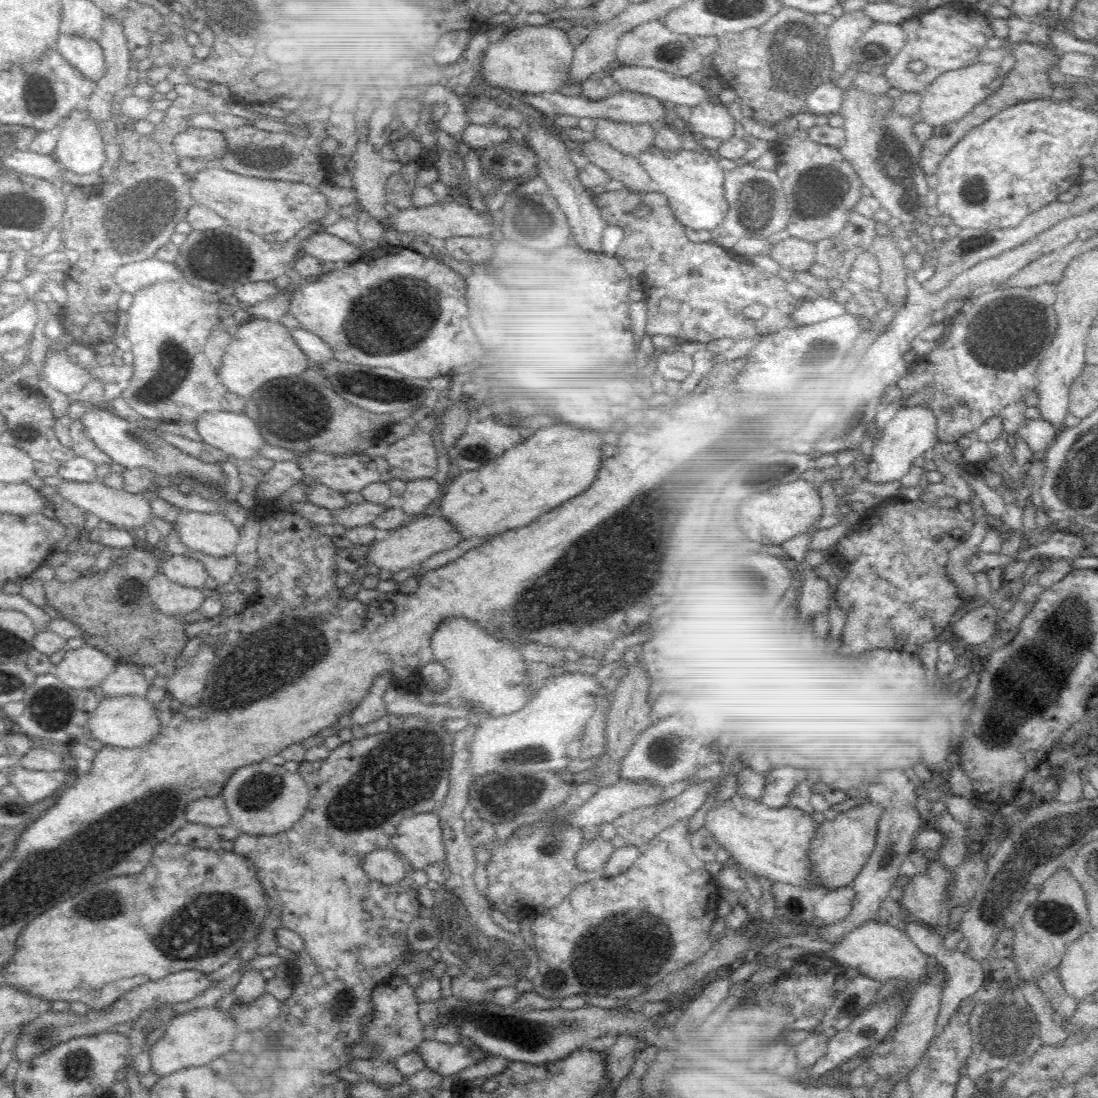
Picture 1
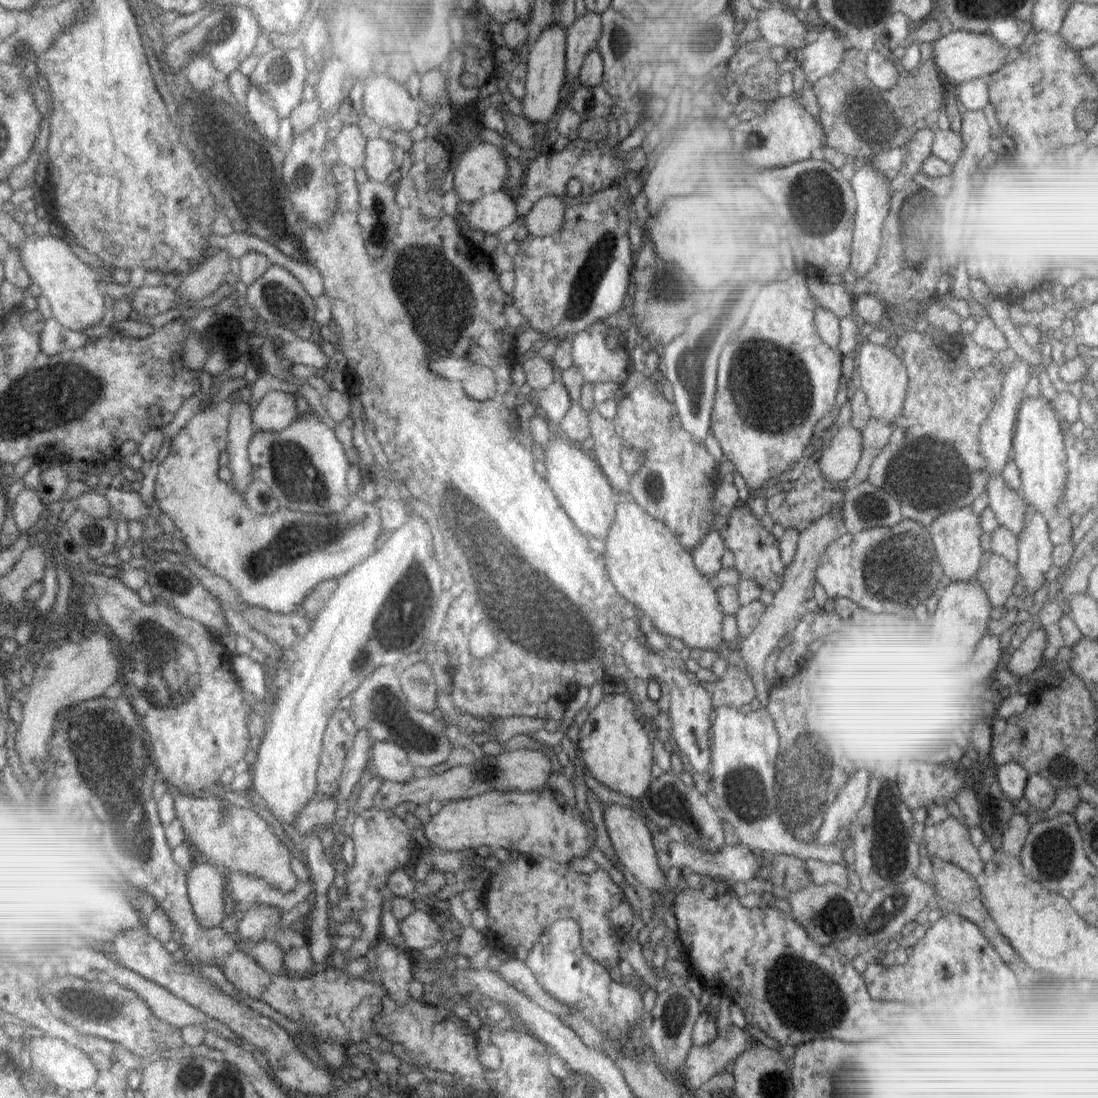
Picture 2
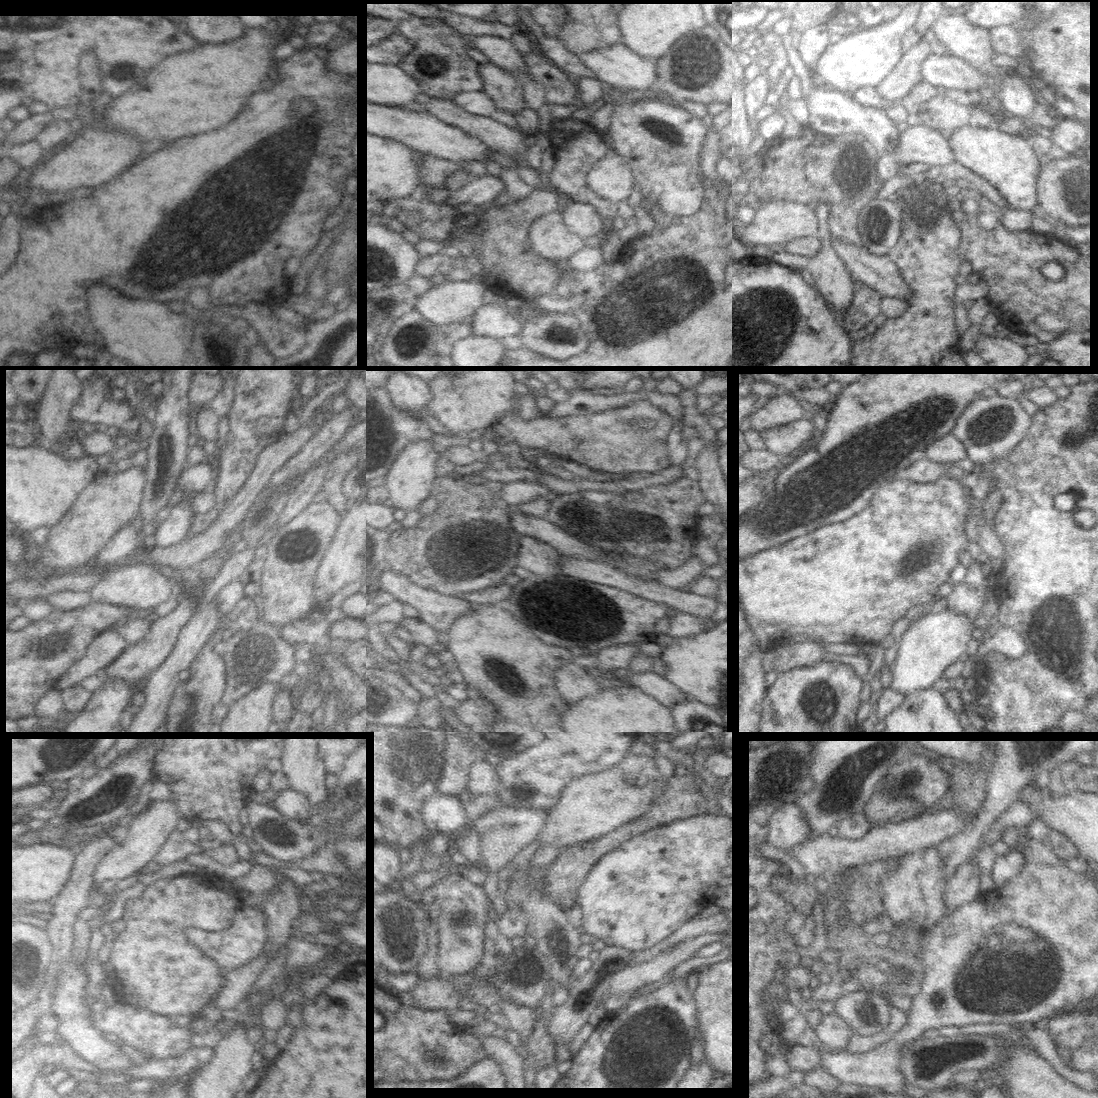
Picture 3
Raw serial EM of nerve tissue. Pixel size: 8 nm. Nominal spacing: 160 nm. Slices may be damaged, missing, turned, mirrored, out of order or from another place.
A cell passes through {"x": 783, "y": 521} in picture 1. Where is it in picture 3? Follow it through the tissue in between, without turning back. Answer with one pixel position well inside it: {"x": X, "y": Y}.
{"x": 33, "y": 874}

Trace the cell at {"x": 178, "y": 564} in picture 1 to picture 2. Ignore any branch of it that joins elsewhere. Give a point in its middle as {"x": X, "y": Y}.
{"x": 494, "y": 210}

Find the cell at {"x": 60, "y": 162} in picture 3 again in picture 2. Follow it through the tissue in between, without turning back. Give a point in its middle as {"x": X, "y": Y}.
{"x": 584, "y": 491}

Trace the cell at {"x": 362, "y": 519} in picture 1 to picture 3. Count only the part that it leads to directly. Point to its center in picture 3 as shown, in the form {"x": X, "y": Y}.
{"x": 26, "y": 131}

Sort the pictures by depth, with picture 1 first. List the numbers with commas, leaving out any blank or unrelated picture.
1, 3, 2

